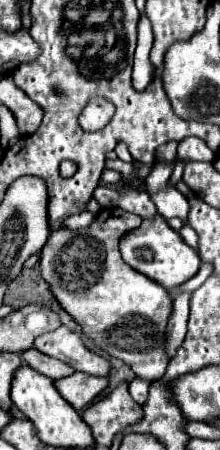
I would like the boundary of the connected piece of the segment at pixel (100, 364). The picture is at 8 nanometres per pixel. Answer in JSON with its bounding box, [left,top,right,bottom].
[33,327,109,377]

